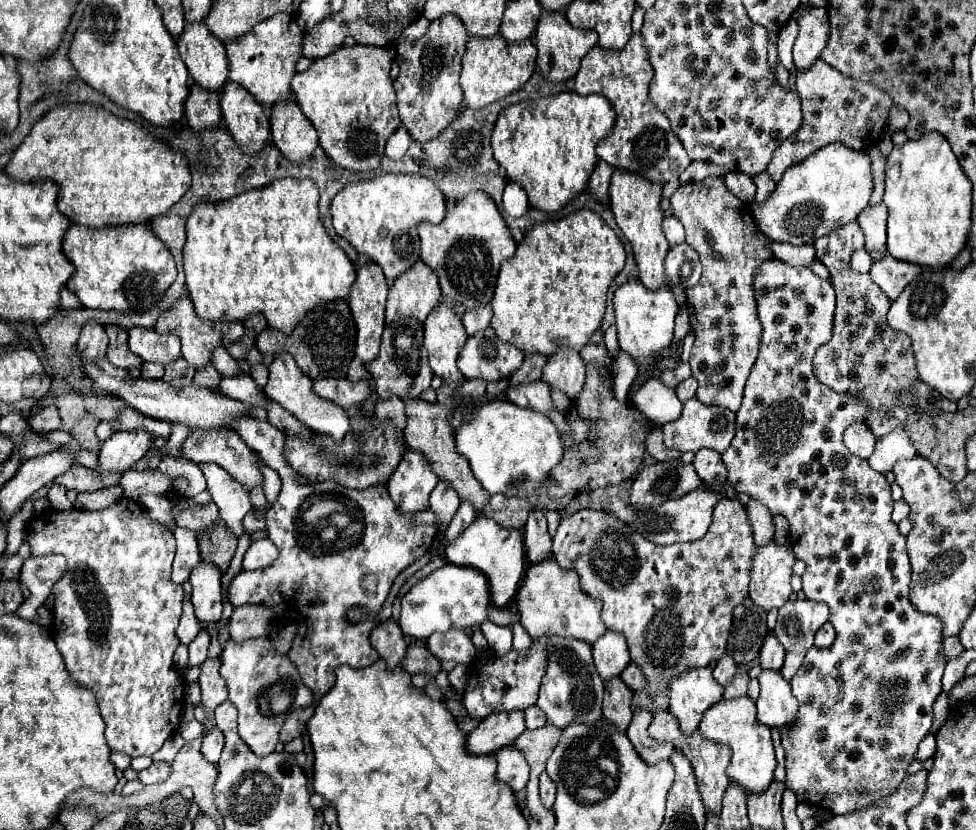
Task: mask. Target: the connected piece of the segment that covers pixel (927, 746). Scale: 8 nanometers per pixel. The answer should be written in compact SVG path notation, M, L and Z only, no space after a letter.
M929 734L929 736L925 736L923 740L921 740L921 746L919 746L919 750L917 750L917 758L919 760L929 760L929 758L933 758L935 756L935 736L933 734Z

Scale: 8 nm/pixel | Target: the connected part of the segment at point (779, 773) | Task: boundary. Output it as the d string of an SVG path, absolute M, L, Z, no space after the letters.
M771 730L771 736L773 736L773 744L775 744L775 756L777 756L775 780L779 780L779 782L785 782L785 752L783 752L783 746L781 746L781 740L779 740L779 734L777 734L777 730Z

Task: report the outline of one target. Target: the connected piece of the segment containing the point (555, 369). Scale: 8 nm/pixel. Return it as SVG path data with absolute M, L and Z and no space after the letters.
M565 346L565 350L557 350L553 358L547 358L543 380L565 392L569 398L575 398L585 382L585 362L577 352Z

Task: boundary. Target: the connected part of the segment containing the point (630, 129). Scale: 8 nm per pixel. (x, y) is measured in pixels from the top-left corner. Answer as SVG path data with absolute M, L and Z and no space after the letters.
M633 32L623 50L591 48L581 60L581 68L575 76L577 94L603 94L613 106L617 118L611 134L597 144L597 156L613 168L623 168L645 176L651 182L665 184L677 178L689 164L689 156L669 126L669 118L661 114L647 96L653 78L653 66L649 52L643 46L641 32Z

